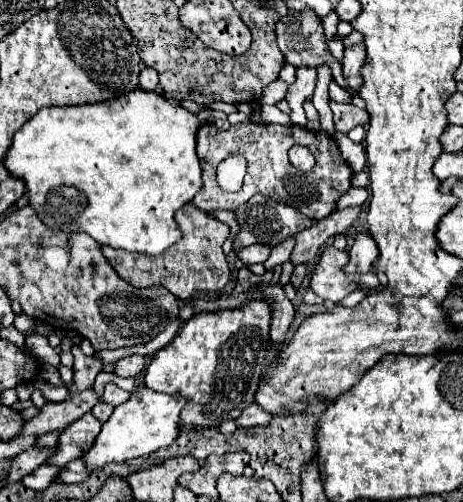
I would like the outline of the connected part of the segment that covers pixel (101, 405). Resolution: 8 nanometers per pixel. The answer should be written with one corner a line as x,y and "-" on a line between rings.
99,401
99,403
91,409
91,415
95,415
101,423
105,423
111,413
113,413
113,407
111,407
109,403
105,403
105,401

